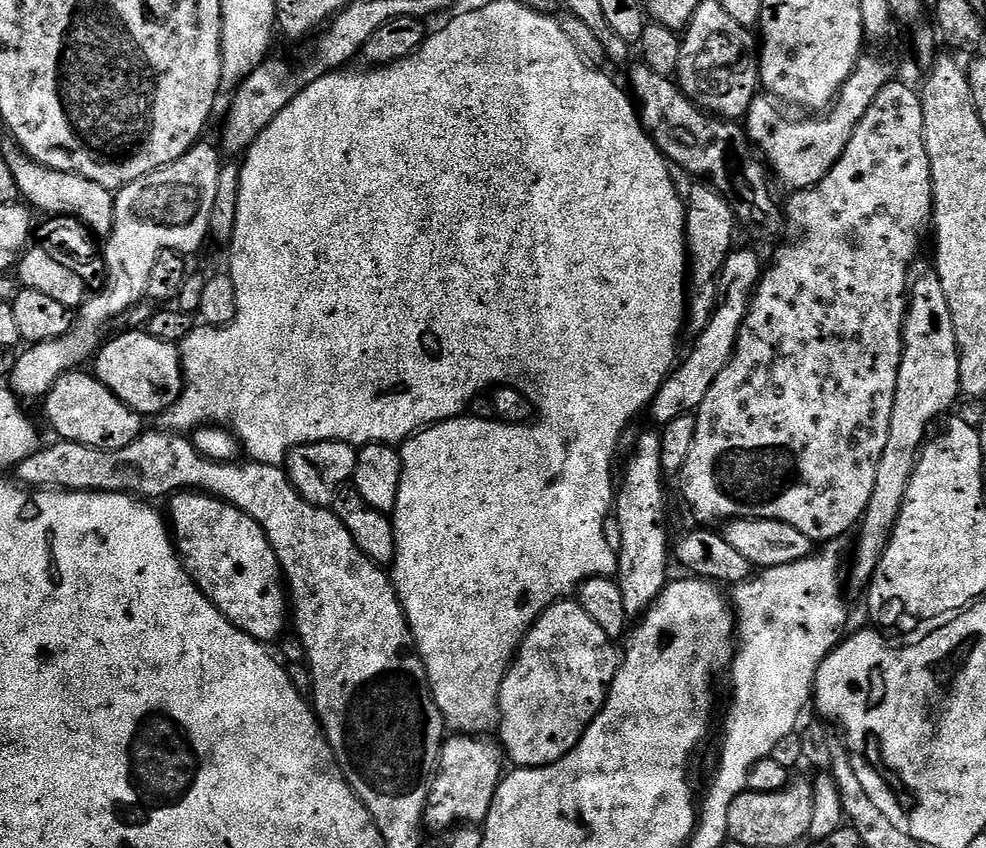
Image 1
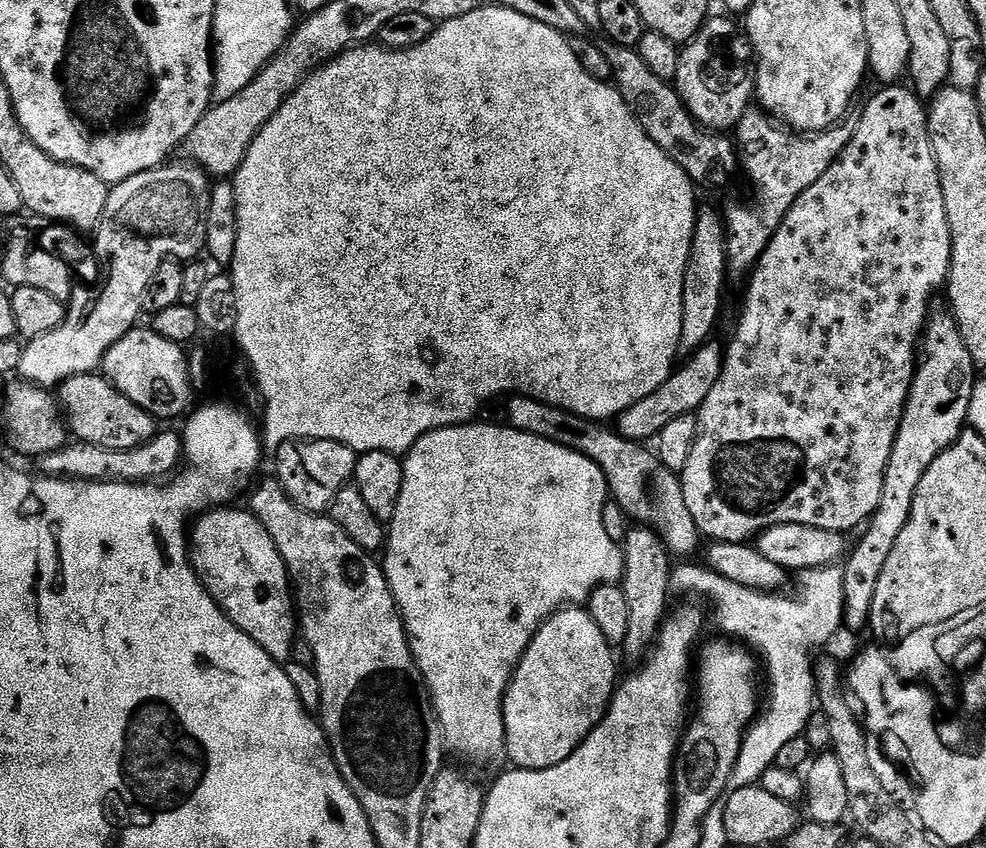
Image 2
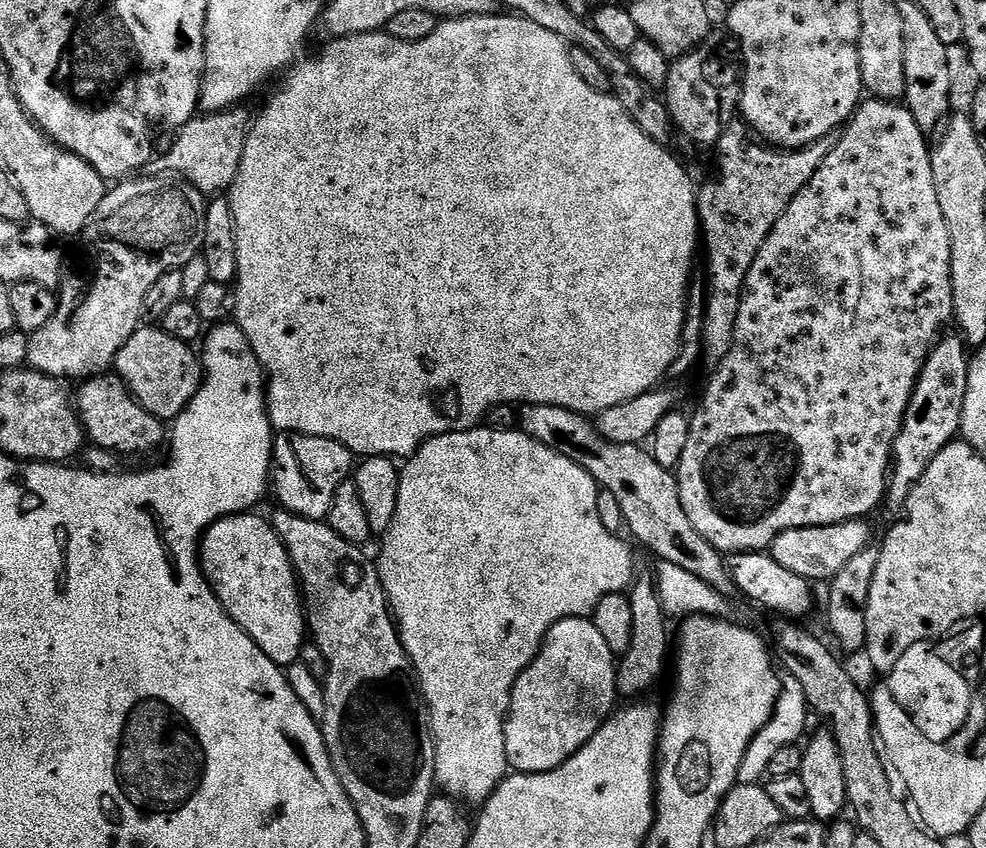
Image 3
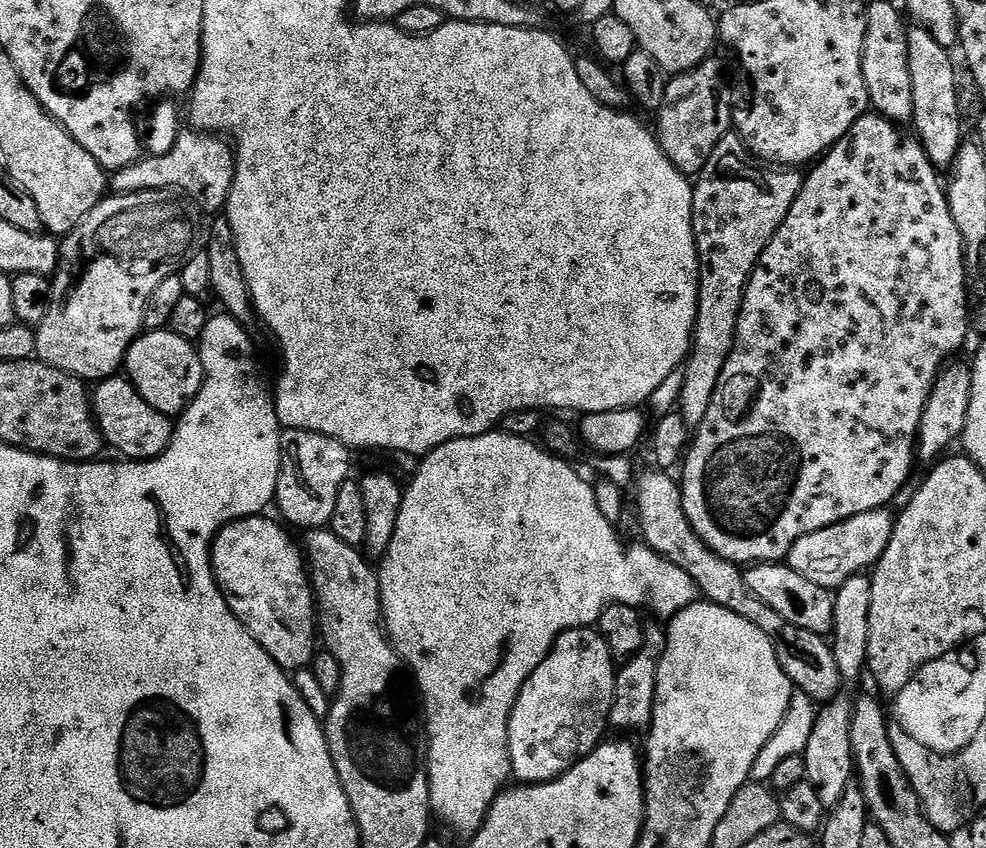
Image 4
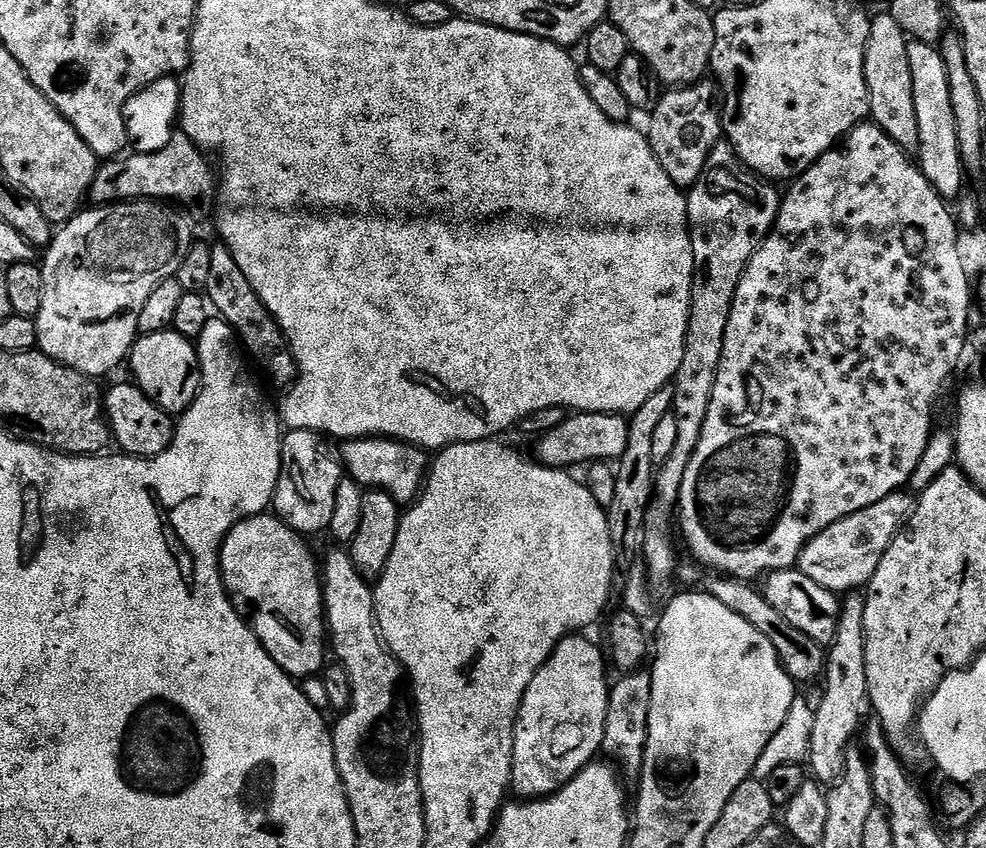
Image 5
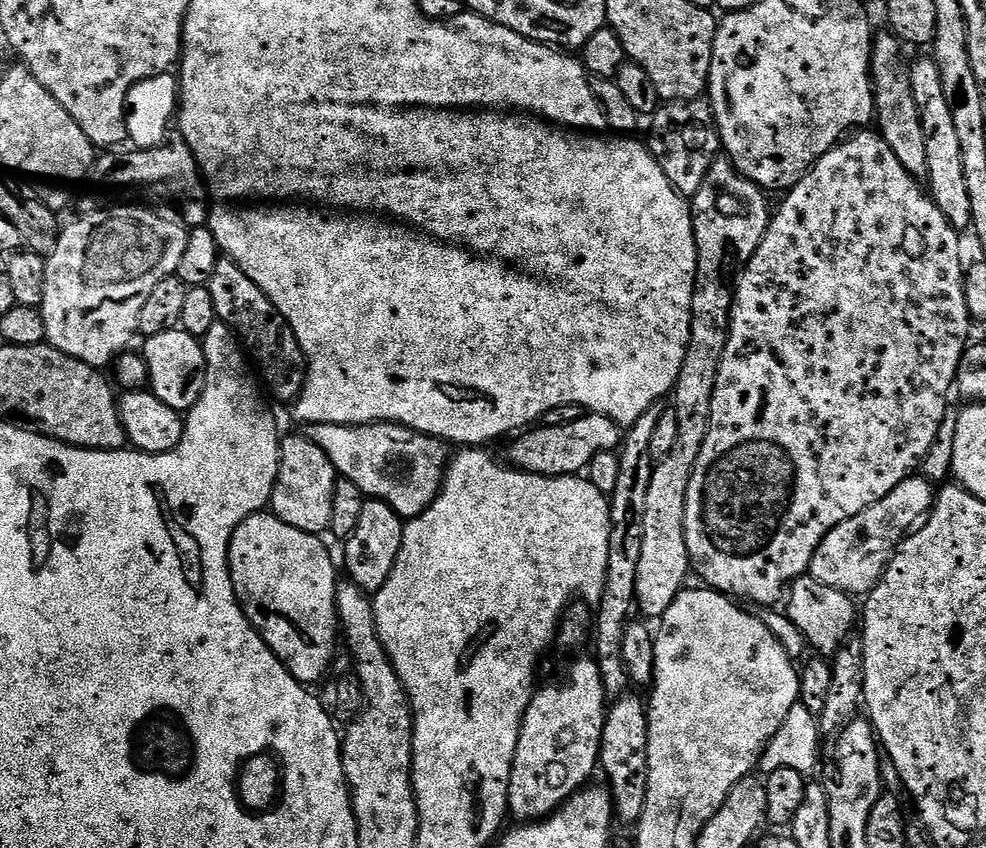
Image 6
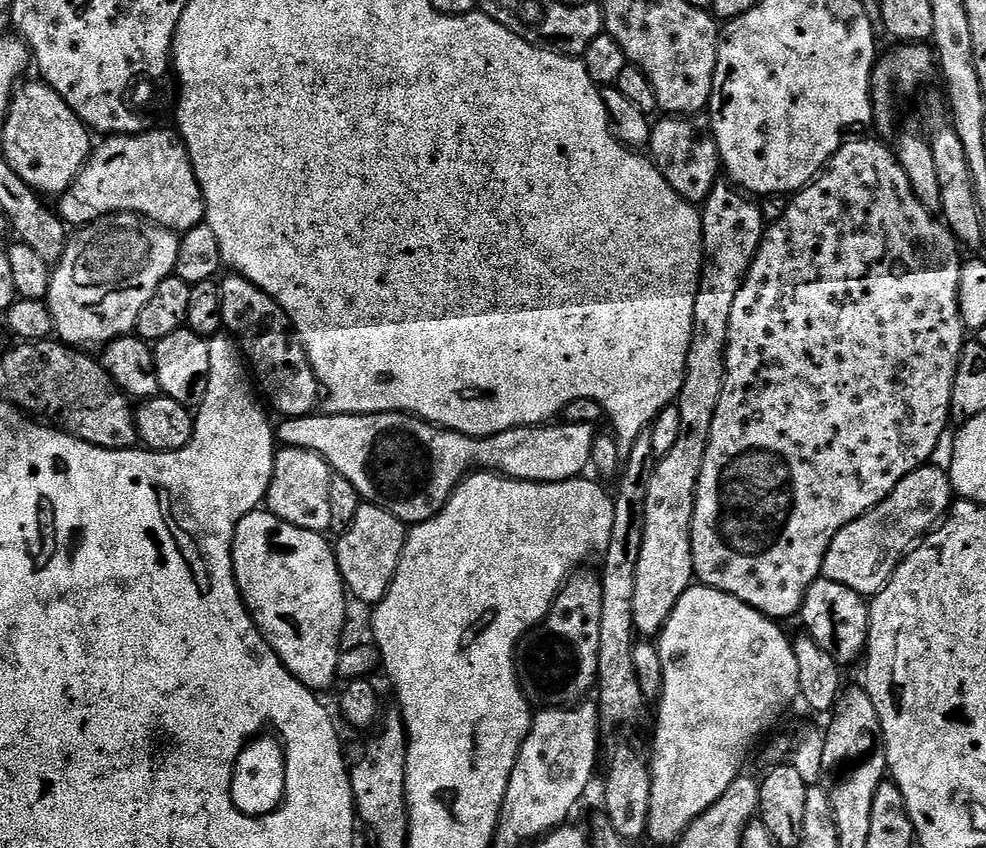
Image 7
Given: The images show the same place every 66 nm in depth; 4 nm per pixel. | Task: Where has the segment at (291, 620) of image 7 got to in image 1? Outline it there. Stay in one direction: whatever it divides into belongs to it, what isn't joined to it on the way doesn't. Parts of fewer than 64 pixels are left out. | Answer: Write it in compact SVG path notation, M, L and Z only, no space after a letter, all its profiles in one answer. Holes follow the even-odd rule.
M181 490L171 497L170 503L170 531L176 550L180 554L185 572L190 574L192 581L204 592L204 597L211 600L215 608L246 635L261 642L279 641L286 632L284 616L286 620L290 604L286 599L286 584L282 579L280 563L262 526L258 526L254 518L250 518L233 504L196 490Z

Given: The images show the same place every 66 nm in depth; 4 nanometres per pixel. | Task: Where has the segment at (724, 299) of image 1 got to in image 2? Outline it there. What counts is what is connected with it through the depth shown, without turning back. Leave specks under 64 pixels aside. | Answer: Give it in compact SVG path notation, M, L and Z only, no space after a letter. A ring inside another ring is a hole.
M709 342L697 350L692 356L687 357L685 368L677 367L673 371L672 377L654 394L646 394L634 406L630 406L618 417L618 431L627 440L639 440L641 442L655 441L656 436L667 426L669 422L674 422L674 418L690 416L700 411L702 402L706 402L706 394L714 390L714 382L718 382L720 371L724 365L724 352L716 345L716 342Z

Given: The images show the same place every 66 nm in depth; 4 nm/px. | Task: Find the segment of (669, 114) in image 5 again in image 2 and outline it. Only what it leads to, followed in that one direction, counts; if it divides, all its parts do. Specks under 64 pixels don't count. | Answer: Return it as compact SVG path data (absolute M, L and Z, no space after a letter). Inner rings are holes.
M713 15L711 18L704 21L704 25L700 27L700 33L694 37L694 39L689 40L687 44L683 45L680 48L680 57L678 58L678 74L676 75L674 81L674 87L676 92L682 98L682 102L688 107L688 113L690 113L697 122L699 122L702 127L709 129L713 132L723 132L727 133L729 130L735 129L736 123L738 122L738 118L742 118L742 114L749 108L749 106L753 103L754 100L754 72L751 67L748 68L744 65L744 60L740 57L740 52L736 48L732 48L732 43L736 40L736 28L738 32L738 24L736 24L729 18L727 15L724 16L716 16Z

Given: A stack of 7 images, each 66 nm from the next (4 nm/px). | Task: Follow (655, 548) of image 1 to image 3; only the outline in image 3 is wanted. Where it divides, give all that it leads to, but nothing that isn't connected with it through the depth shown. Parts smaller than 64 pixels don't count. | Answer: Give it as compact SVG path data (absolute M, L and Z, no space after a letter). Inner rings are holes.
M644 576L631 585L627 593L630 611L634 618L634 638L630 638L630 646L619 657L616 666L616 690L621 697L640 698L643 692L648 692L660 680L664 672L664 663L669 663L668 624L670 618L664 612L664 604L660 600L660 589L657 581Z

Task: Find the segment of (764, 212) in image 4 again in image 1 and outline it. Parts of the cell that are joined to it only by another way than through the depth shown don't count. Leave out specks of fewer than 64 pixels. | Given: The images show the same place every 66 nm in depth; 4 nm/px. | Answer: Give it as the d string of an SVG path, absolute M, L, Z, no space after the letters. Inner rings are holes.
M861 55L850 78L846 78L840 88L839 96L823 114L800 114L795 120L788 116L789 109L771 94L758 94L750 102L748 113L742 117L743 126L773 177L779 183L781 180L788 190L812 188L830 174L834 162L842 158L842 150L846 150L850 138L854 138L854 130L858 130L862 114L866 114L884 87L893 83L891 66L876 56L868 55Z

